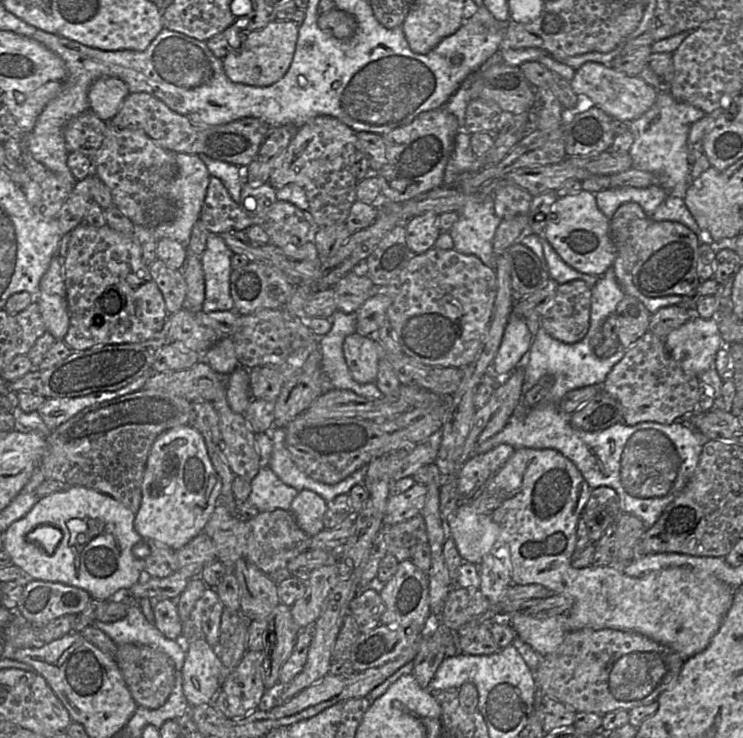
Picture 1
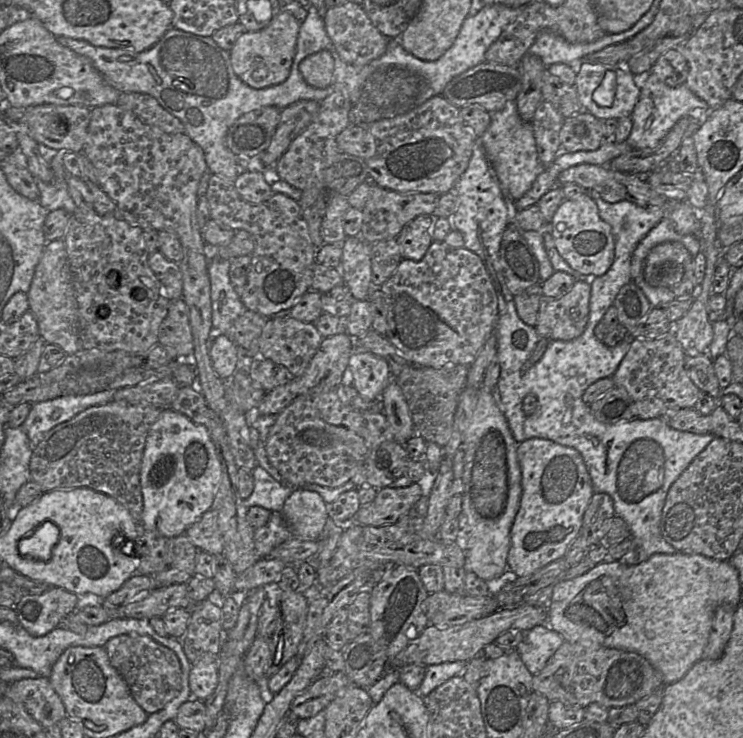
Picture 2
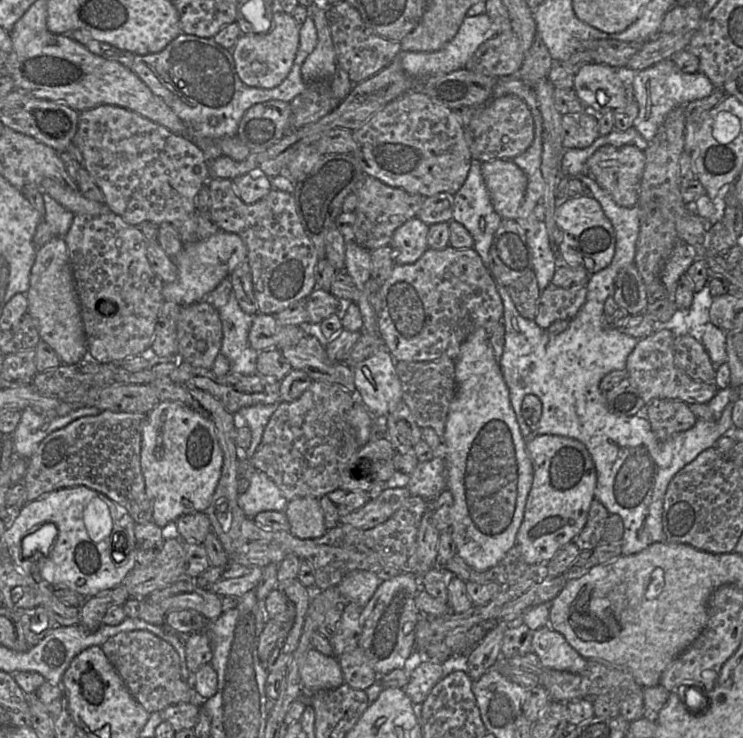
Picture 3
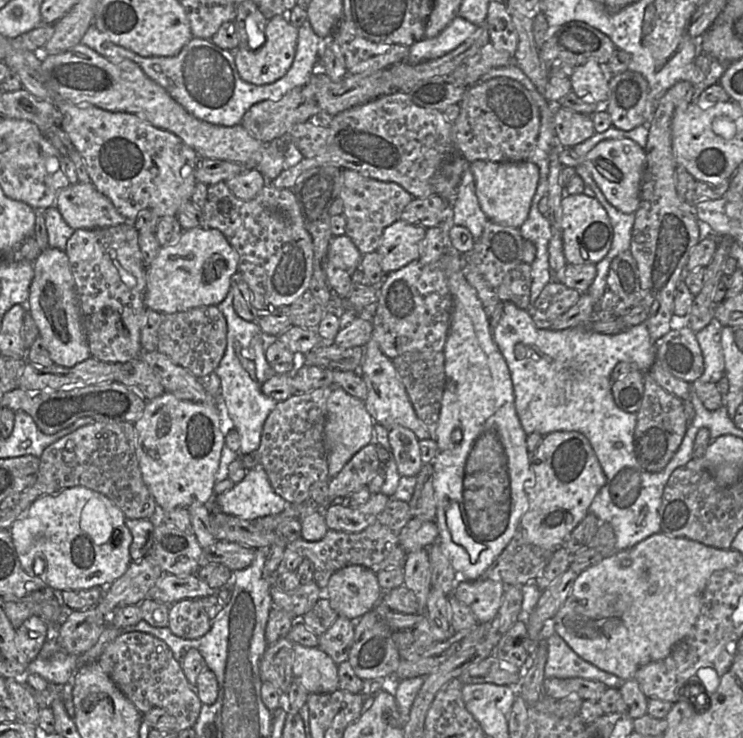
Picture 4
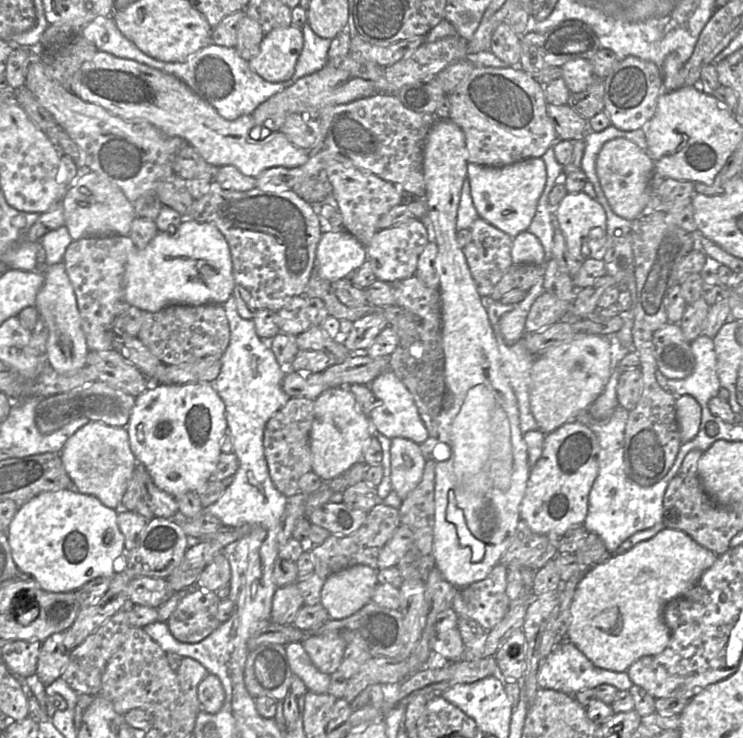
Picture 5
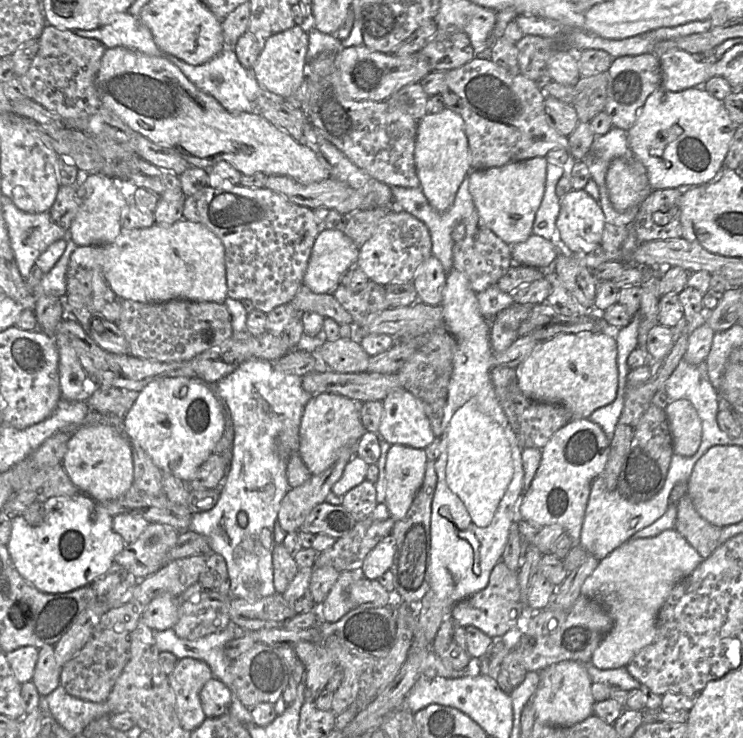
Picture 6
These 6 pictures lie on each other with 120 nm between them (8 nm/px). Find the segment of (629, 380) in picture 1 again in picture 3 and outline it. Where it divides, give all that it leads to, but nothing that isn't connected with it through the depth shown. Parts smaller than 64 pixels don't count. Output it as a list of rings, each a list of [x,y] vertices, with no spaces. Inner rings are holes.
[[[663,329],[638,339],[636,346],[627,357],[625,367],[627,377],[631,379],[645,404],[653,399],[681,400],[688,405],[708,403],[718,391],[716,383],[694,380],[676,367],[673,355],[675,338],[670,330]]]

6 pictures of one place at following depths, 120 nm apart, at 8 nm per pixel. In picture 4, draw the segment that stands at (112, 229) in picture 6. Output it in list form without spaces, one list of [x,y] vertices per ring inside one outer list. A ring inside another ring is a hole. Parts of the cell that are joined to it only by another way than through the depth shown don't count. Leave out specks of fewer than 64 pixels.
[[[77,182],[62,189],[56,207],[74,230],[117,226],[126,222],[111,200],[92,184]]]

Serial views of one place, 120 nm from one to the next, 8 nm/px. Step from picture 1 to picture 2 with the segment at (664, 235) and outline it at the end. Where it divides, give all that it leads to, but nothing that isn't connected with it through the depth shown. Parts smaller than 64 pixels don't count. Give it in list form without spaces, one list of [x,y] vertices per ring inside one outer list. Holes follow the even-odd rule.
[[[677,241],[653,247],[644,262],[644,279],[652,287],[671,289],[679,298],[690,298],[695,290],[694,256]]]

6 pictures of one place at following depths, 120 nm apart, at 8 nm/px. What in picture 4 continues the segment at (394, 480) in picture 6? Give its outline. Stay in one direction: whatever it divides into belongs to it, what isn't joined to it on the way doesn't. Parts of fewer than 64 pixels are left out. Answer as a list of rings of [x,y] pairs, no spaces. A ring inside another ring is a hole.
[[[395,426],[388,430],[388,439],[399,474],[417,477],[424,464],[416,435],[408,428]]]

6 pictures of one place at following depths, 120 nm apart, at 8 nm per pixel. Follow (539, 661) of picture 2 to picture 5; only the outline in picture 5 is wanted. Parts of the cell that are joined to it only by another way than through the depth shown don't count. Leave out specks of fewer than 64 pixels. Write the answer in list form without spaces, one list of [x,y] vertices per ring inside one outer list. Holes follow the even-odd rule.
[[[562,641],[541,662],[537,672],[540,689],[551,689],[574,696],[577,692],[609,684],[620,691],[629,690],[633,683],[626,672],[613,672],[596,667],[574,644]]]

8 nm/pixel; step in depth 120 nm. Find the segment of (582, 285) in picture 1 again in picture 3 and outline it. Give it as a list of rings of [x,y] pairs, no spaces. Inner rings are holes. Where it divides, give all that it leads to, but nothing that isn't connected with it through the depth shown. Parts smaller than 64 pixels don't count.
[[[551,283],[541,292],[535,323],[547,329],[557,320],[572,320],[586,299],[586,286],[562,288]]]

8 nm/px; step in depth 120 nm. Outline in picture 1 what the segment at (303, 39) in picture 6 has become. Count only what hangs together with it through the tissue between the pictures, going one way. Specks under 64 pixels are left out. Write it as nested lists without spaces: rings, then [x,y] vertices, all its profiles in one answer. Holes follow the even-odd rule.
[[[293,20],[270,22],[263,29],[245,34],[241,45],[223,58],[223,68],[235,83],[264,87],[280,80],[288,71],[295,53],[299,27]]]

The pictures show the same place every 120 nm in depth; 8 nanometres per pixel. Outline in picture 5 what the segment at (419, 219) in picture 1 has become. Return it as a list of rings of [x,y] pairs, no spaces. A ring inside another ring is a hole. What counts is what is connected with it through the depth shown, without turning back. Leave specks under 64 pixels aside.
[[[410,219],[395,226],[378,230],[365,247],[367,260],[373,266],[376,280],[396,284],[415,275],[419,256],[431,238],[427,227],[418,219]]]

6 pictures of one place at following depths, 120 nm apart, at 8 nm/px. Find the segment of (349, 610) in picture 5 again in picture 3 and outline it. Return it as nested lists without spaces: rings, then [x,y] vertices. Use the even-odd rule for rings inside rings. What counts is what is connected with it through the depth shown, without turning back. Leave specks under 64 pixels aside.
[[[353,570],[344,576],[337,588],[345,602],[354,603],[363,609],[382,582],[376,573]]]

